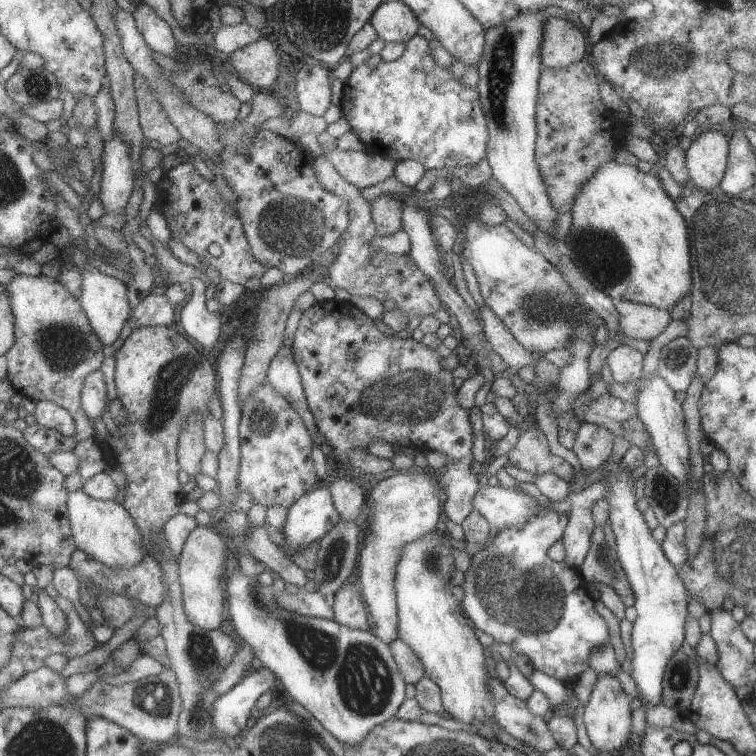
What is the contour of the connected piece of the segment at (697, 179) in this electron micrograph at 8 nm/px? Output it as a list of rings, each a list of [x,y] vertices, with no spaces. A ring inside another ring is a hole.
[[[719,130],[697,132],[685,150],[688,178],[701,190],[718,186],[726,168],[728,141]]]

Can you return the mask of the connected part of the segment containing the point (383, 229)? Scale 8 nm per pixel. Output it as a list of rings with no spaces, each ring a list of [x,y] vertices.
[[[382,194],[371,201],[373,218],[379,235],[389,236],[399,232],[404,226],[404,207],[406,200],[396,194]]]

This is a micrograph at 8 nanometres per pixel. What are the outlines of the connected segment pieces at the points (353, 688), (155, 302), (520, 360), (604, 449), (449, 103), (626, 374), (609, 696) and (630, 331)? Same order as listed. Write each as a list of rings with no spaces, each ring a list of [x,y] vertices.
[[[240,566],[233,570],[227,568],[225,580],[229,613],[241,642],[247,642],[255,650],[264,666],[277,674],[285,691],[299,704],[306,706],[335,738],[347,742],[349,746],[359,746],[376,726],[396,716],[405,702],[407,682],[399,670],[399,663],[387,642],[383,642],[378,635],[345,626],[336,620],[301,616],[285,610],[277,602],[270,576],[270,572],[264,576],[247,576]]]
[[[148,295],[131,310],[132,329],[143,326],[171,326],[177,320],[177,308],[167,296]]]
[[[481,306],[481,308],[478,308],[478,311],[481,324],[483,324],[482,328],[485,338],[488,339],[488,343],[491,345],[493,352],[496,352],[501,360],[509,366],[509,371],[521,370],[521,368],[531,366],[531,370],[535,374],[536,358],[534,354],[527,352],[509,334],[509,330],[501,324],[501,320],[487,306]]]
[[[584,423],[575,430],[575,440],[571,450],[582,470],[595,470],[611,456],[613,434],[595,424]]]
[[[415,35],[407,43],[407,52],[397,60],[387,62],[387,60],[381,59],[377,66],[373,68],[364,62],[363,64],[353,68],[351,75],[346,80],[344,89],[345,92],[343,93],[343,106],[341,107],[341,110],[344,118],[351,127],[350,131],[355,132],[355,134],[359,136],[359,140],[362,140],[367,144],[375,155],[383,155],[393,158],[397,163],[413,159],[421,162],[421,164],[429,170],[431,170],[431,168],[439,170],[440,168],[445,167],[457,168],[475,166],[486,156],[486,146],[488,145],[490,136],[489,128],[486,126],[485,112],[482,110],[481,96],[478,94],[475,87],[465,86],[463,82],[459,82],[459,78],[455,78],[454,71],[451,70],[451,67],[447,68],[447,66],[441,66],[441,64],[439,64],[438,59],[435,58],[435,52],[433,51],[433,48],[431,48],[431,42],[423,36]]]
[[[619,344],[606,356],[606,364],[615,382],[636,383],[642,376],[643,354],[628,345]]]
[[[595,674],[595,682],[589,700],[584,706],[582,720],[590,744],[599,752],[610,752],[615,755],[627,744],[631,726],[631,711],[635,701],[621,688],[617,678],[606,674]]]
[[[612,299],[612,303],[619,314],[619,330],[630,338],[650,341],[661,334],[671,320],[666,310],[654,306],[621,299]]]

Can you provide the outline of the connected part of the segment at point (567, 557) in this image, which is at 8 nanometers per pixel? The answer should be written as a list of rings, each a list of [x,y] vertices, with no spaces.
[[[601,478],[577,494],[568,494],[567,500],[571,504],[571,510],[561,536],[564,551],[562,561],[567,566],[579,568],[583,562],[589,550],[589,538],[594,528],[590,506],[596,500],[604,498],[607,492],[607,484]]]

